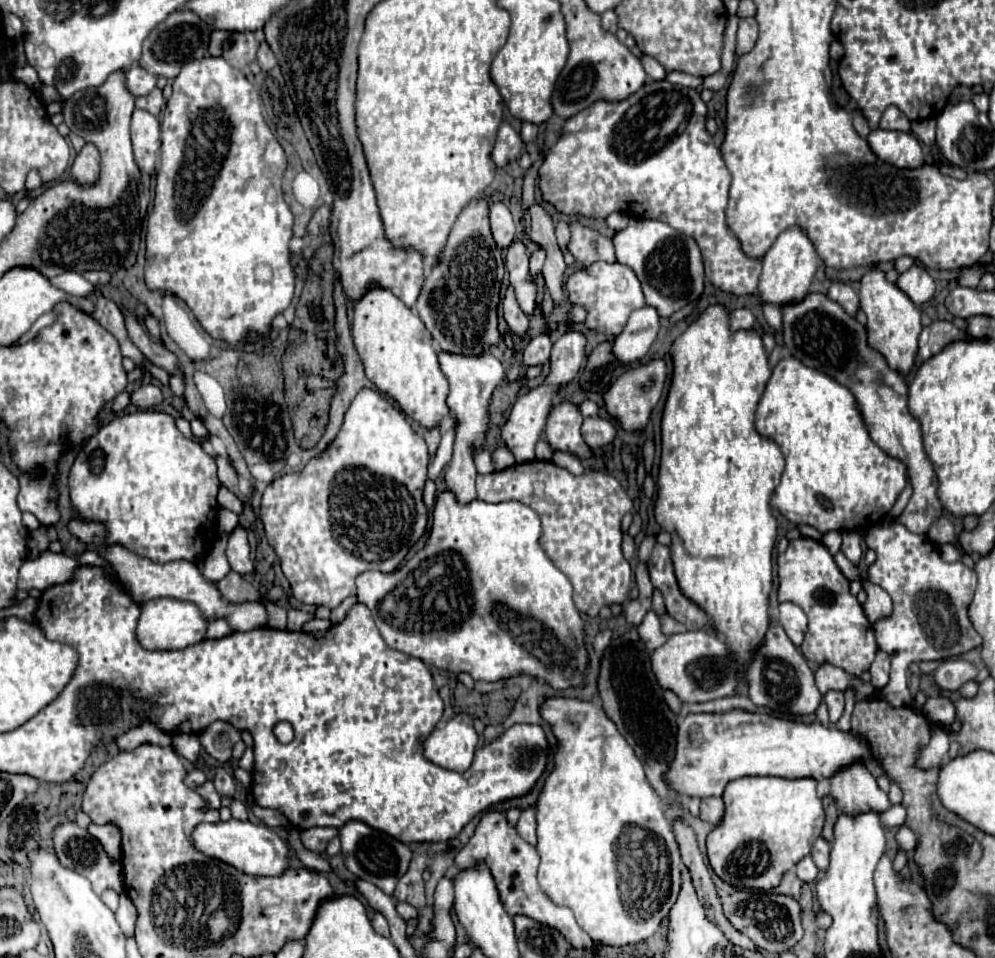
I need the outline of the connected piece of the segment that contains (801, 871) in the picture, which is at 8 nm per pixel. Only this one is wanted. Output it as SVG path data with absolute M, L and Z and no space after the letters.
M806 855L806 857L796 865L796 875L798 875L798 879L802 879L804 883L812 883L812 881L816 879L818 869L816 869L816 865L814 865L814 861L812 861L810 855Z

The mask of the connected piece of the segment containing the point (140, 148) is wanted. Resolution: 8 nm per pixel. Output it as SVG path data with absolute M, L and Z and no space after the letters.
M134 109L132 113L132 145L140 171L152 173L160 153L160 123L144 109Z

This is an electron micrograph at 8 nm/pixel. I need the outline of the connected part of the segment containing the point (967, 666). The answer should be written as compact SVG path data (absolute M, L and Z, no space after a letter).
M962 659L942 661L940 667L934 671L934 679L936 679L938 687L948 689L948 691L958 691L960 685L976 679L976 675L978 675L976 667L968 661L962 661Z

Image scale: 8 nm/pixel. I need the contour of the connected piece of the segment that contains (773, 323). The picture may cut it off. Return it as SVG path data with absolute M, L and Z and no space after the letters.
M764 305L764 317L768 321L768 325L776 331L782 331L782 313L778 307L774 305Z

